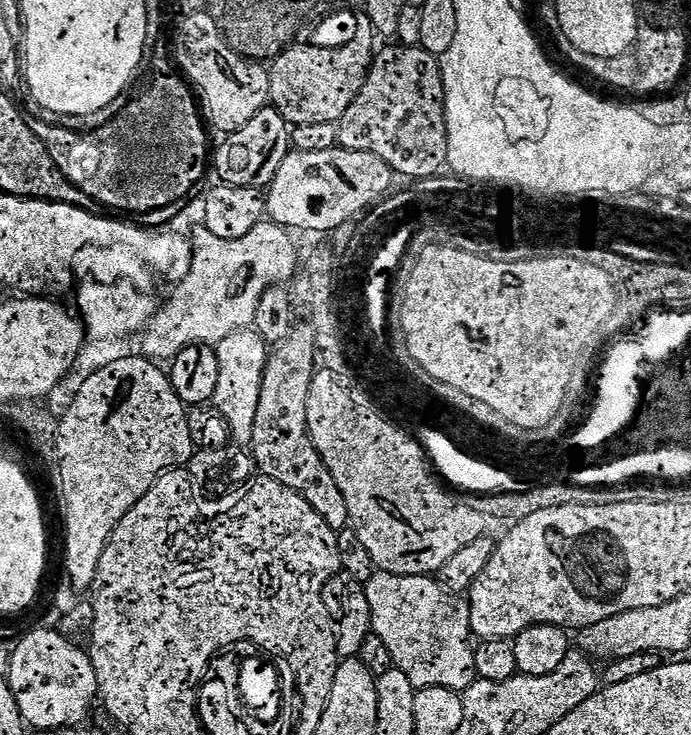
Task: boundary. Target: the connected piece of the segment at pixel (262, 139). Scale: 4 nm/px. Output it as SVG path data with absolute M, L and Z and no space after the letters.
M274 107L263 108L242 130L227 133L224 145L214 152L214 172L223 183L239 188L267 189L274 182L282 162L290 151L290 125Z

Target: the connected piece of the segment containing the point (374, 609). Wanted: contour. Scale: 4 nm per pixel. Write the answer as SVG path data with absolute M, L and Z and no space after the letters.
M379 570L364 584L364 593L370 602L372 632L389 647L395 667L410 678L416 689L448 688L452 692L463 693L477 680L472 619L468 601L463 595L449 592L439 579L432 576L399 576Z

